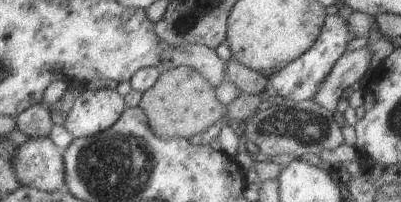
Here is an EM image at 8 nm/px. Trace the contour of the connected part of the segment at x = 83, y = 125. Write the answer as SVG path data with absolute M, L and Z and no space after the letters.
M84 90L66 112L63 127L73 138L85 138L110 127L125 110L116 90Z

